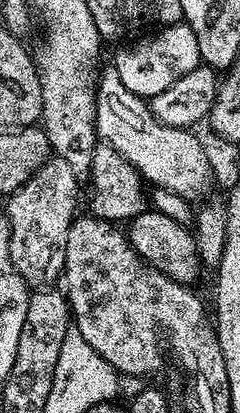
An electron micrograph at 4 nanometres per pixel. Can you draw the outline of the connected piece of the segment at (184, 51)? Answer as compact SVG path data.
M184 21L154 30L137 41L133 48L125 47L111 59L111 65L119 73L119 81L123 81L131 93L140 95L146 101L151 100L155 94L171 89L175 81L202 64L199 41Z

